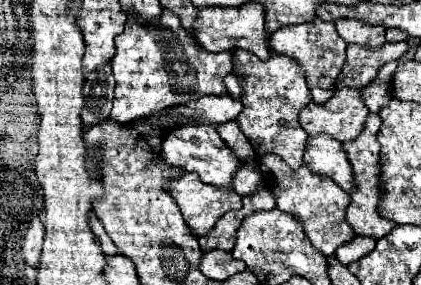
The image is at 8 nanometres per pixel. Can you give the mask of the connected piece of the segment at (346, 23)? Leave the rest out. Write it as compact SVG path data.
M338 20L336 30L346 44L378 48L386 42L382 26L370 26L370 24L358 22L358 20Z

